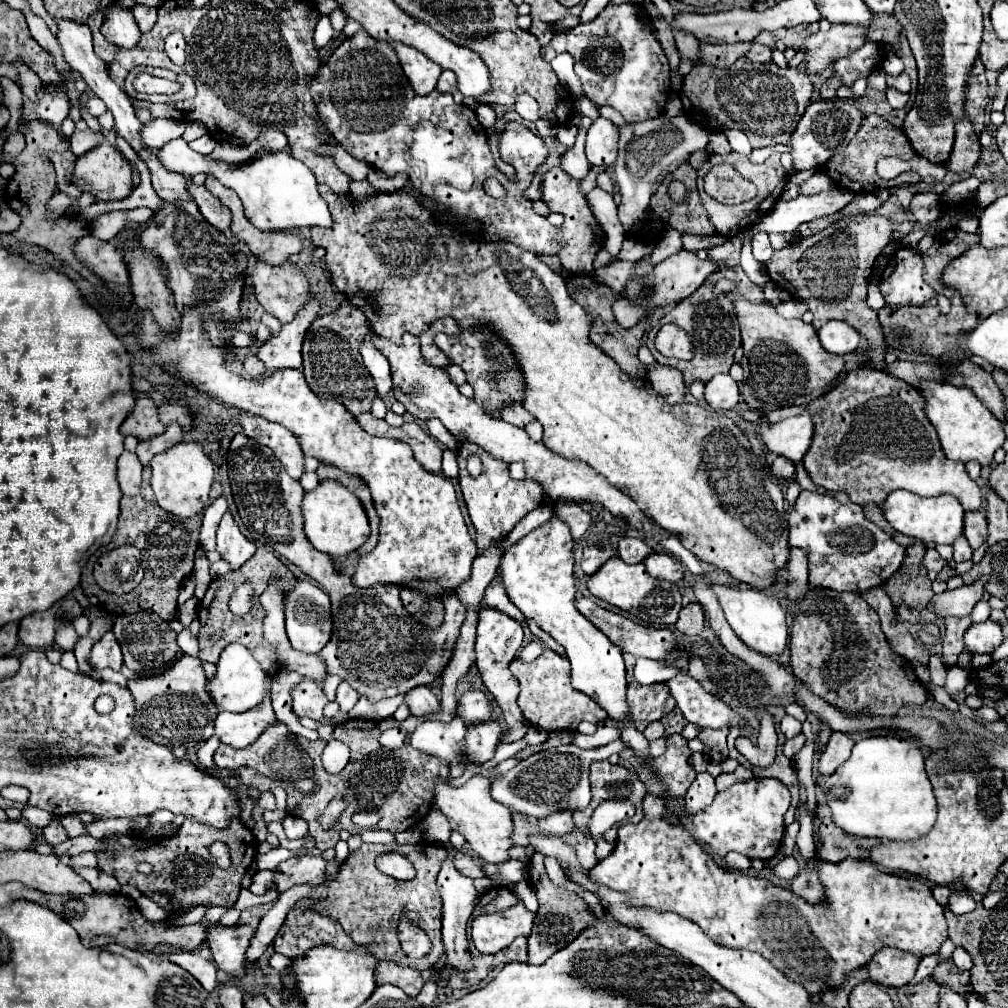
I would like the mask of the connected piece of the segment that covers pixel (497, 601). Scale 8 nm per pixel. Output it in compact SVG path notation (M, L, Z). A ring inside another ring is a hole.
M495 577L493 583L487 587L485 597L483 597L481 603L479 603L479 611L481 611L483 607L485 607L485 609L495 609L505 613L505 615L517 619L519 623L525 621L525 617L521 615L521 611L519 611L517 607L513 607L513 603L509 603L509 597L505 595L505 589L501 587L501 583L497 583L497 577Z

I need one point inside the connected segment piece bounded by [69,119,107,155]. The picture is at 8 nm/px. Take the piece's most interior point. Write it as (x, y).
(84, 139)

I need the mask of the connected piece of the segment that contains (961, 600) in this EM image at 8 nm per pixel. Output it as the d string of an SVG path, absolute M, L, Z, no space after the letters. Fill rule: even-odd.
M979 579L979 583L975 583L975 585L963 585L959 589L935 595L933 597L935 599L935 613L939 613L941 617L945 617L945 615L953 615L953 617L971 615L973 607L977 605L977 601L983 595L983 585L985 585L985 579Z

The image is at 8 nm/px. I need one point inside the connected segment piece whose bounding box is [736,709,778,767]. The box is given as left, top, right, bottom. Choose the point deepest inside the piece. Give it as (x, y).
(762, 753)

